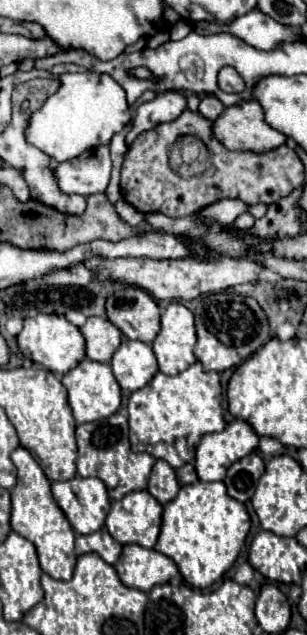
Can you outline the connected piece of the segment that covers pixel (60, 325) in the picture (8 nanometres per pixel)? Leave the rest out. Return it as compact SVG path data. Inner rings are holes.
M38 314L34 318L24 320L24 328L18 334L18 348L26 358L40 364L42 368L54 374L66 374L84 358L84 336L64 316Z

